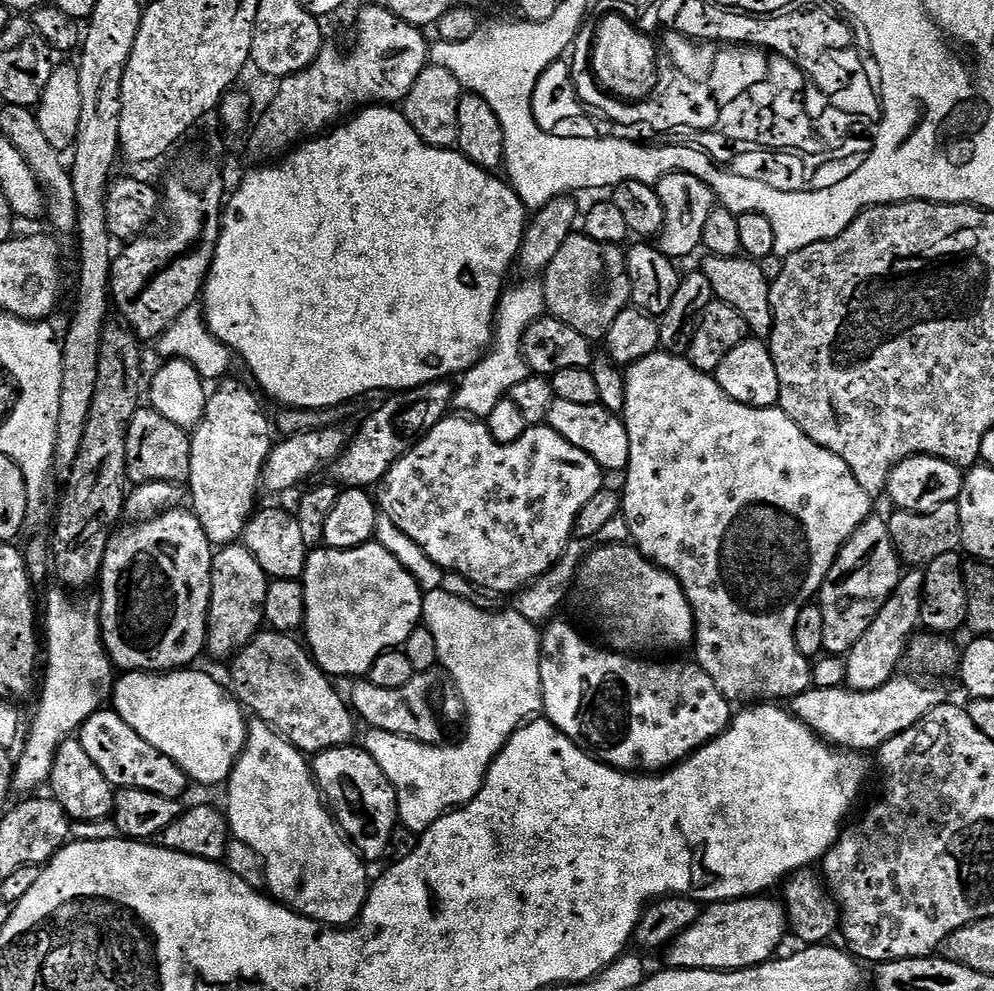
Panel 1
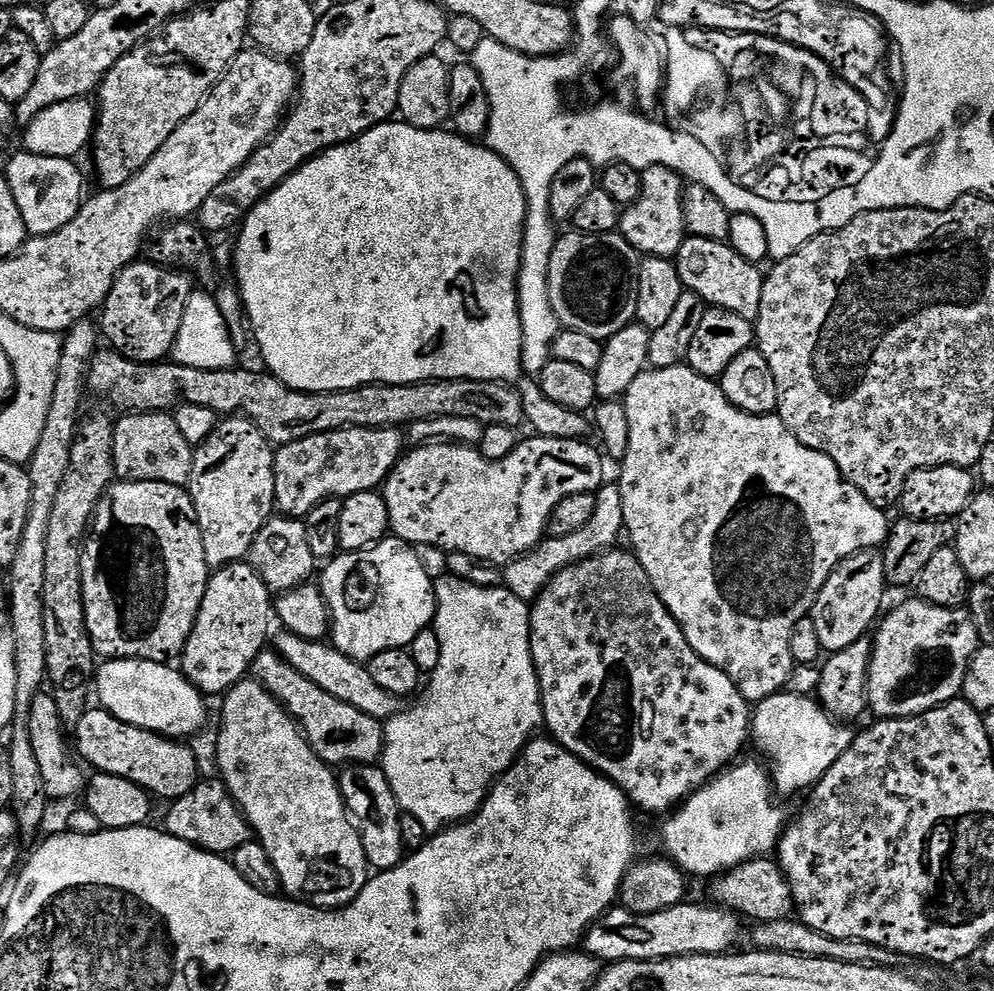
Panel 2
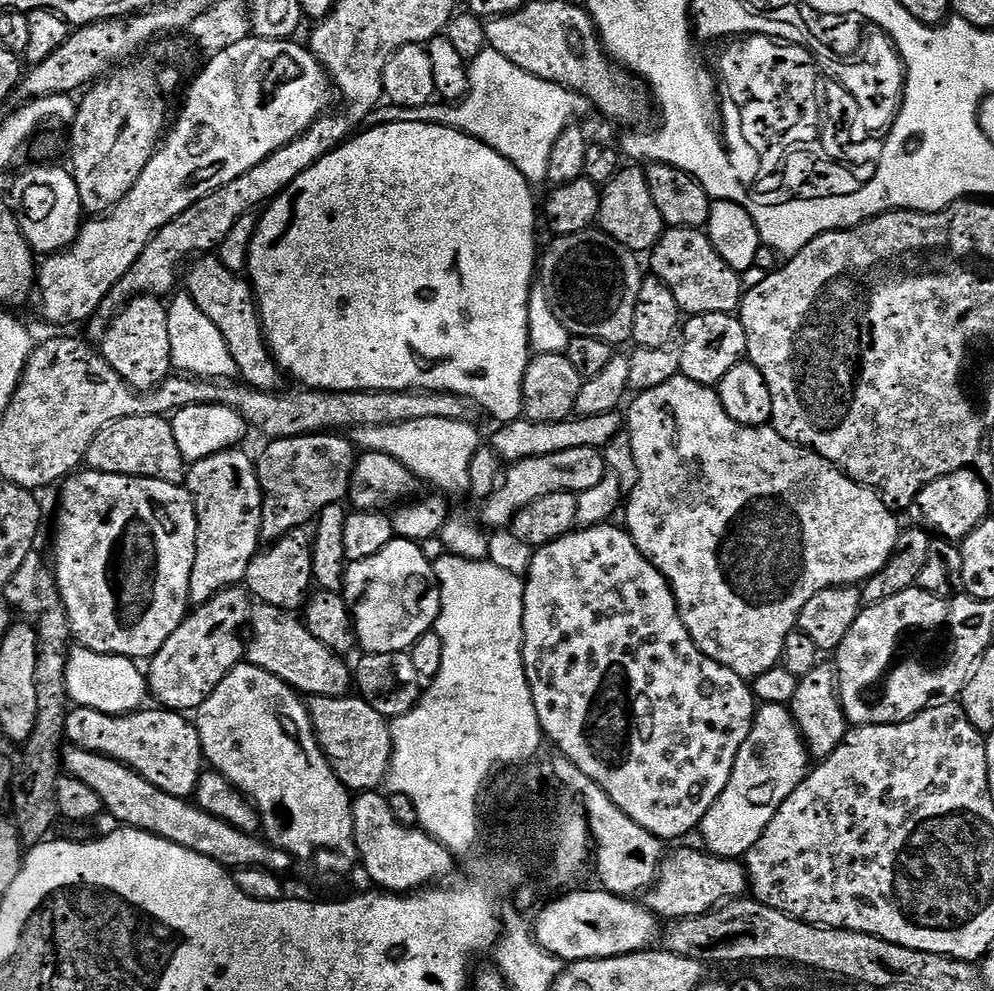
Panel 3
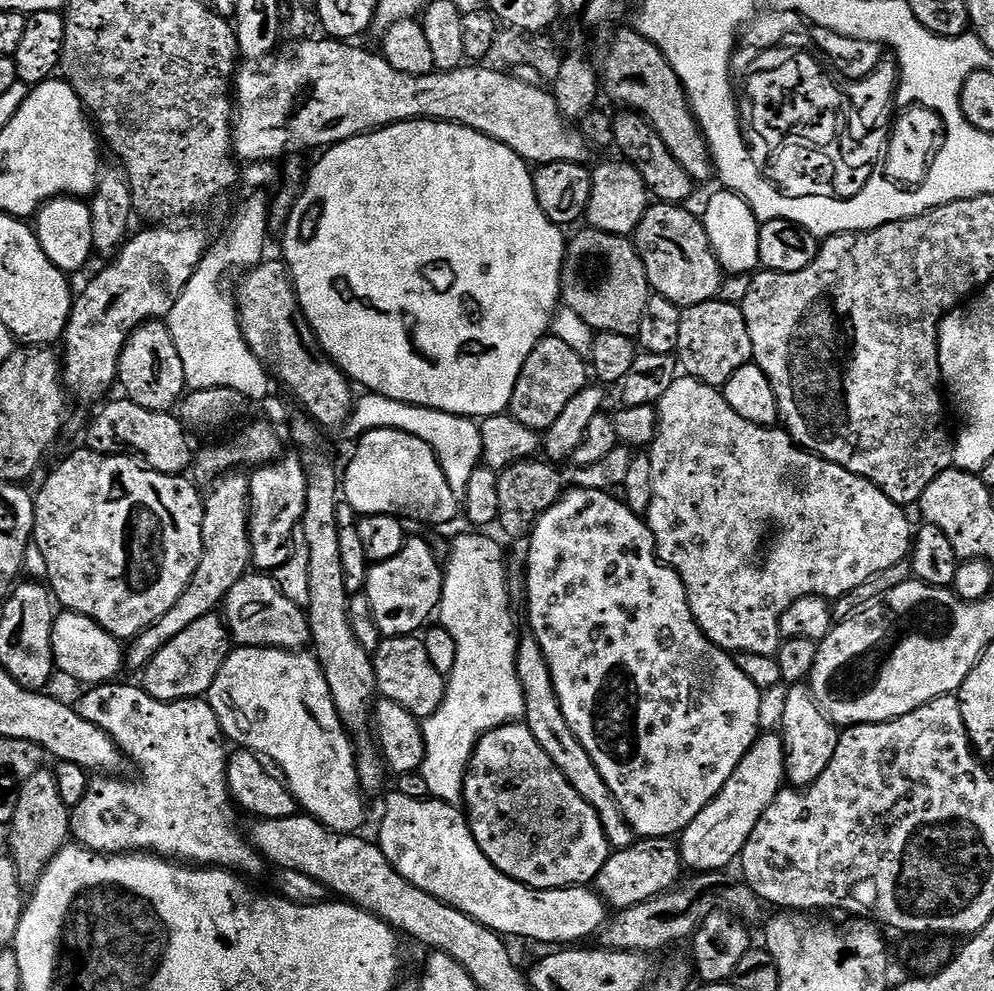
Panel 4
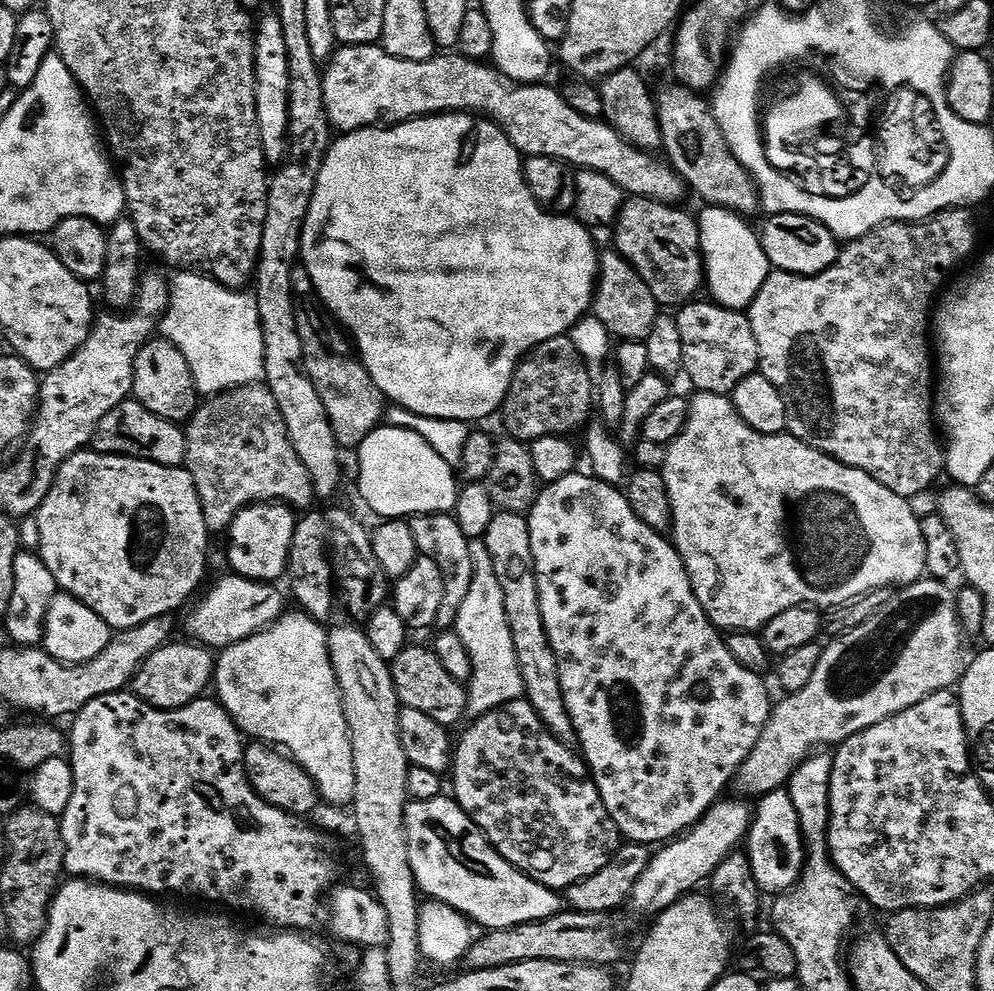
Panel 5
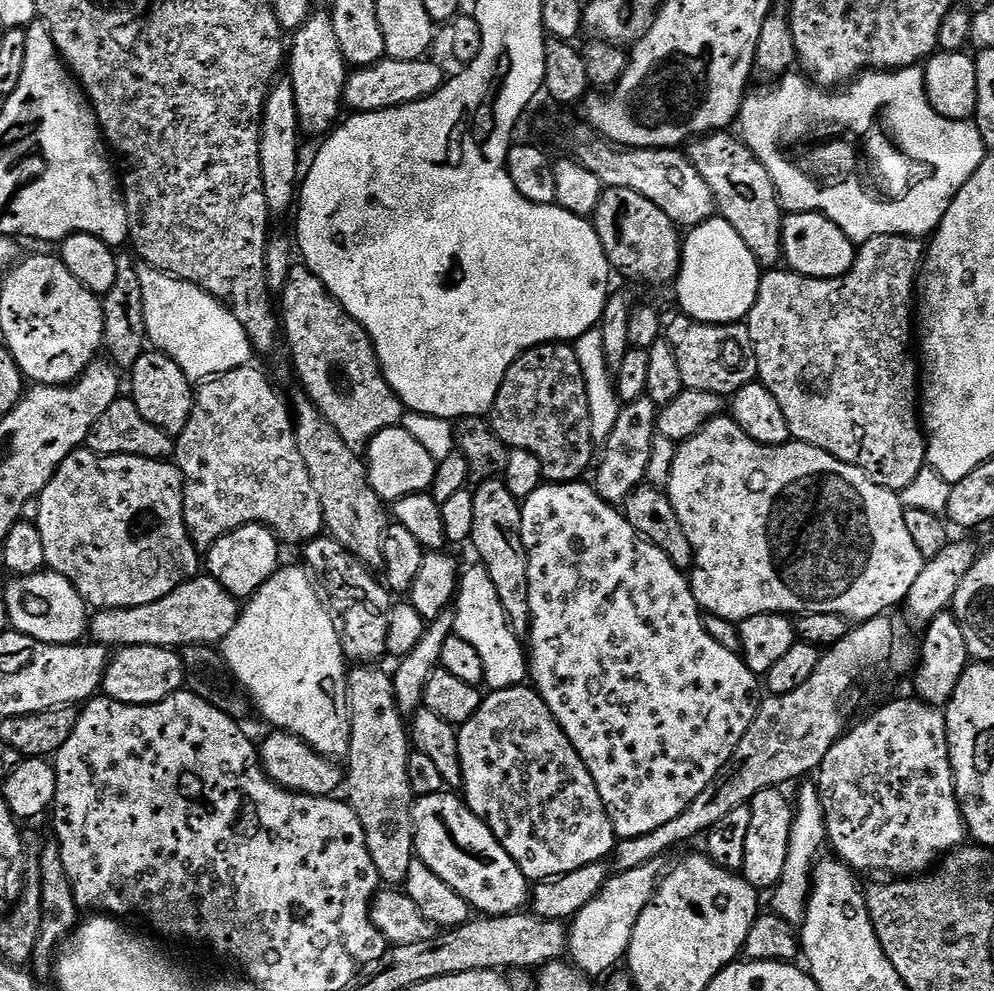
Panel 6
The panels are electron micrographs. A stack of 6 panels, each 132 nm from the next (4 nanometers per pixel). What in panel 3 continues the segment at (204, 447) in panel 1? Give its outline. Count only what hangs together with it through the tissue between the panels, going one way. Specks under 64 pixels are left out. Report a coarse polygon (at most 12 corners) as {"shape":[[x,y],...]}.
{"shape":[[243,447],[191,465],[202,496],[193,605],[244,584],[265,535]]}

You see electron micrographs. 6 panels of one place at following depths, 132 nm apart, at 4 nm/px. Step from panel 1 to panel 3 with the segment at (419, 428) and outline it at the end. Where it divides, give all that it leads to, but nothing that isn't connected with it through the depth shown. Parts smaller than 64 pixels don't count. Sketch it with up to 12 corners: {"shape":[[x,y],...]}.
{"shape":[[344,436],[271,441],[262,460],[269,537],[349,495]]}

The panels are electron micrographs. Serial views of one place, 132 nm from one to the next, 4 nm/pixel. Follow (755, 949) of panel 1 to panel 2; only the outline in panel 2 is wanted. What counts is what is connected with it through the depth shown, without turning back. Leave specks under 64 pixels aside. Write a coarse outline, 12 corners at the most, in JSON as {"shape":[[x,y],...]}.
{"shape":[[685,902],[613,906],[586,951],[601,962],[733,951],[741,917]]}

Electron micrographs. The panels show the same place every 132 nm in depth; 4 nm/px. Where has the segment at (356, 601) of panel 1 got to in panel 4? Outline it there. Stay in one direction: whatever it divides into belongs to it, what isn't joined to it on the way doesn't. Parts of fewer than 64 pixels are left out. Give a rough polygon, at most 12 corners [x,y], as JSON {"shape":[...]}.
{"shape":[[427,539],[368,569],[381,637],[416,636],[439,609]]}

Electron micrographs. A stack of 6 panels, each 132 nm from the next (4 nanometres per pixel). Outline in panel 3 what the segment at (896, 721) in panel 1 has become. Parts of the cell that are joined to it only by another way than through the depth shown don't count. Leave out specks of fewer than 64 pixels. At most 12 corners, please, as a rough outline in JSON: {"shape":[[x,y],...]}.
{"shape":[[760,704],[698,829],[743,857],[810,771],[786,704]]}

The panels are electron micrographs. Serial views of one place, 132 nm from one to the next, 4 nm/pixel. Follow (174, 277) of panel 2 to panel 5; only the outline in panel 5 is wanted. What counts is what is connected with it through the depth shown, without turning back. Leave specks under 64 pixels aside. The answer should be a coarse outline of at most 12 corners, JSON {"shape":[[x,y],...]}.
{"shape":[[163,338],[134,362],[132,396],[158,418],[191,420],[198,393],[182,350]]}

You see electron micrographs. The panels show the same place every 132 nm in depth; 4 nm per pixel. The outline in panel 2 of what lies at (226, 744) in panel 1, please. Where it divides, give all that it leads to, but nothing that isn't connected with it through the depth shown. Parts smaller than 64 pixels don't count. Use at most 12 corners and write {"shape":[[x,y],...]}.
{"shape":[[105,659],[94,692],[111,716],[169,738],[208,720],[179,667]]}

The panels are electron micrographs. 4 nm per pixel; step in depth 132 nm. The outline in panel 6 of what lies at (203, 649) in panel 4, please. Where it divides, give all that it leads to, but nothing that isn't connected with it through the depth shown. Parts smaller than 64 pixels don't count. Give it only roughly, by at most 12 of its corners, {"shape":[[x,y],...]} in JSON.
{"shape":[[121,648],[103,695],[157,704],[186,684],[179,651]]}

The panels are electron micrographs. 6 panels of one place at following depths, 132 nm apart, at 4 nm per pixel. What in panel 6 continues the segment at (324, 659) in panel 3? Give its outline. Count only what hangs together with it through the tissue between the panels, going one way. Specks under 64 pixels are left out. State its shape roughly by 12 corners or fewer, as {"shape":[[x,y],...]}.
{"shape":[[197,574],[158,602],[97,611],[112,650],[216,646],[241,601]]}

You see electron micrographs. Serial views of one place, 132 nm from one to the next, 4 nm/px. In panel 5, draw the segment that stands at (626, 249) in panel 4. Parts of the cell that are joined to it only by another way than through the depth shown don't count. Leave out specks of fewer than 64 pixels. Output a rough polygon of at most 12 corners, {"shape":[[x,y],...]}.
{"shape":[[615,250],[598,260],[591,315],[617,341],[647,340],[650,286]]}

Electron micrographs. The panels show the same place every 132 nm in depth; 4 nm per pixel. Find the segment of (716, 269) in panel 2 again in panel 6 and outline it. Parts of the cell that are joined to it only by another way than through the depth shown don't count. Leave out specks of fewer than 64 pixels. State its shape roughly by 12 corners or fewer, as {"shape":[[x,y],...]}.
{"shape":[[605,188],[608,263],[644,284],[680,274],[682,232],[650,198]]}

